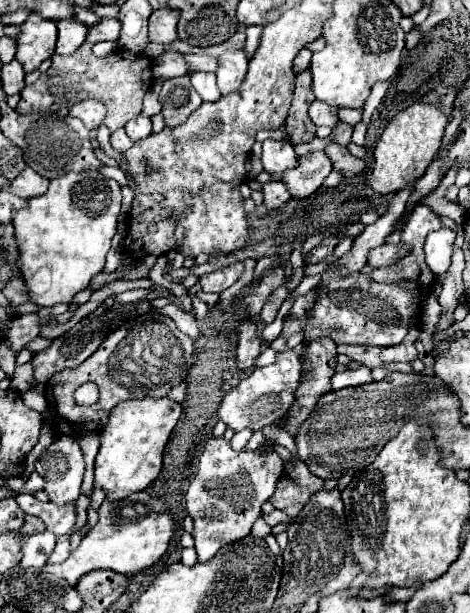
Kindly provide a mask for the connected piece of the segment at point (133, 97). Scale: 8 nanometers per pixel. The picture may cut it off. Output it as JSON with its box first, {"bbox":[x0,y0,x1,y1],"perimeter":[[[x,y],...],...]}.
{"bbox":[16,18,154,132],"perimeter":[[[104,18],[100,24],[96,24],[88,30],[86,40],[78,48],[76,54],[70,54],[70,56],[54,54],[52,66],[48,68],[48,72],[44,72],[34,84],[28,84],[22,90],[16,112],[22,112],[22,114],[48,112],[48,114],[54,114],[60,108],[70,108],[76,102],[82,102],[86,98],[94,98],[94,100],[100,100],[106,104],[108,116],[106,116],[104,124],[112,132],[122,128],[128,120],[136,118],[142,112],[142,98],[154,82],[150,60],[144,56],[130,54],[130,52],[126,52],[126,58],[120,52],[110,54],[106,58],[96,58],[92,54],[92,46],[96,42],[116,40],[118,32],[120,32],[120,22],[116,18]]]}

